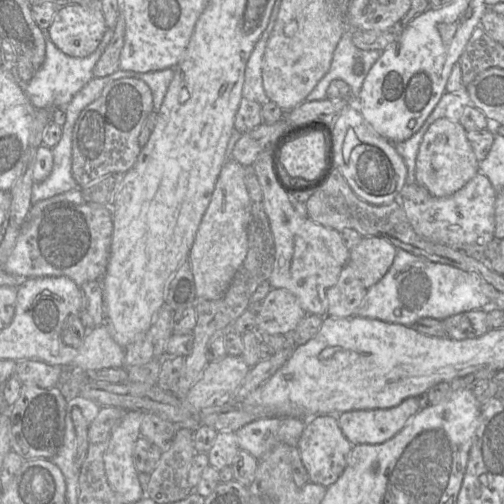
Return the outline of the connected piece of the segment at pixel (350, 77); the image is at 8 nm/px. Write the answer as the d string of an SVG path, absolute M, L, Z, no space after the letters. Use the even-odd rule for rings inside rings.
M347 26L334 50L329 70L306 97L305 101L326 99L330 83L333 80L343 80L351 89L351 97L347 99L348 106L359 109L359 94L363 82L371 67L381 56L382 51L357 48L352 41L354 31ZM356 62L362 62L363 65L362 72L359 75L354 73Z

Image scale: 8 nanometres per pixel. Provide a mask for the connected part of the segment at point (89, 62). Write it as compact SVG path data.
M108 28L96 50L86 57L66 55L52 42L47 29L42 32L45 40L44 62L28 83L18 83L34 108L53 110L56 107L66 107L74 95L93 79L93 68L111 41L114 31Z

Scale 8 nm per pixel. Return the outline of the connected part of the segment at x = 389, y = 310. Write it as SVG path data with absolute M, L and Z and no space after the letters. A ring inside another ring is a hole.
M397 249L389 270L380 281L367 289L366 295L355 316L413 326L416 321L422 318L444 320L466 311L490 307L491 304L489 285L478 274L464 271L451 265L432 262L425 257L414 255L403 249Z

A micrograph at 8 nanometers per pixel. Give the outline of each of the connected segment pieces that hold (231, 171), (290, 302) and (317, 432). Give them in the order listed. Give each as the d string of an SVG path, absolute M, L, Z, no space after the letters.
M233 159L224 162L188 254L197 297L208 300L221 298L246 257L251 202L244 177L244 166Z
M272 288L262 300L261 309L256 314L256 331L259 335L289 335L305 315L291 292Z
M327 414L308 419L297 444L302 463L309 474L309 481L326 488L334 484L346 468L352 447L343 434L337 417Z

